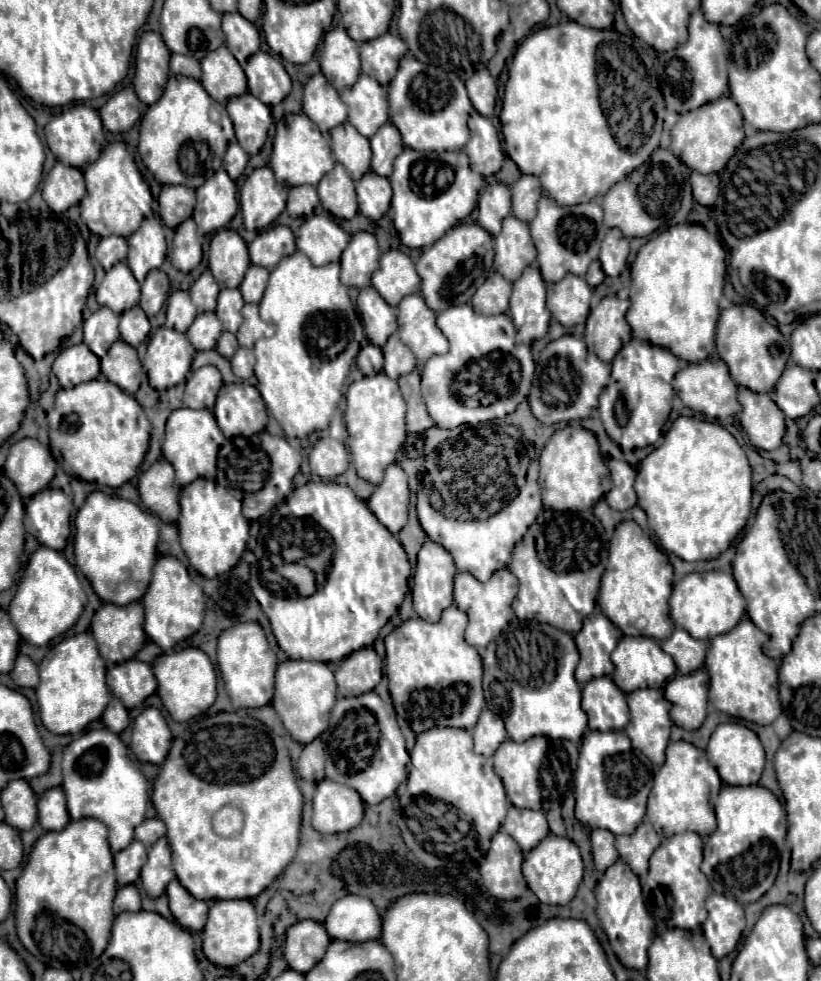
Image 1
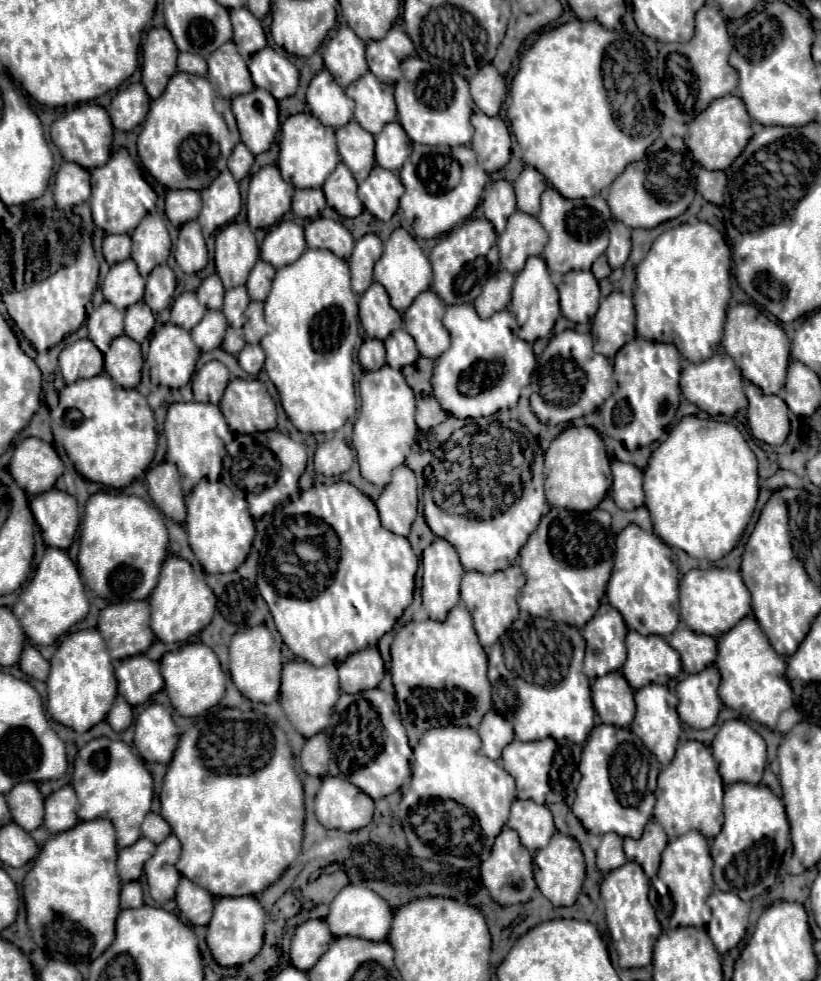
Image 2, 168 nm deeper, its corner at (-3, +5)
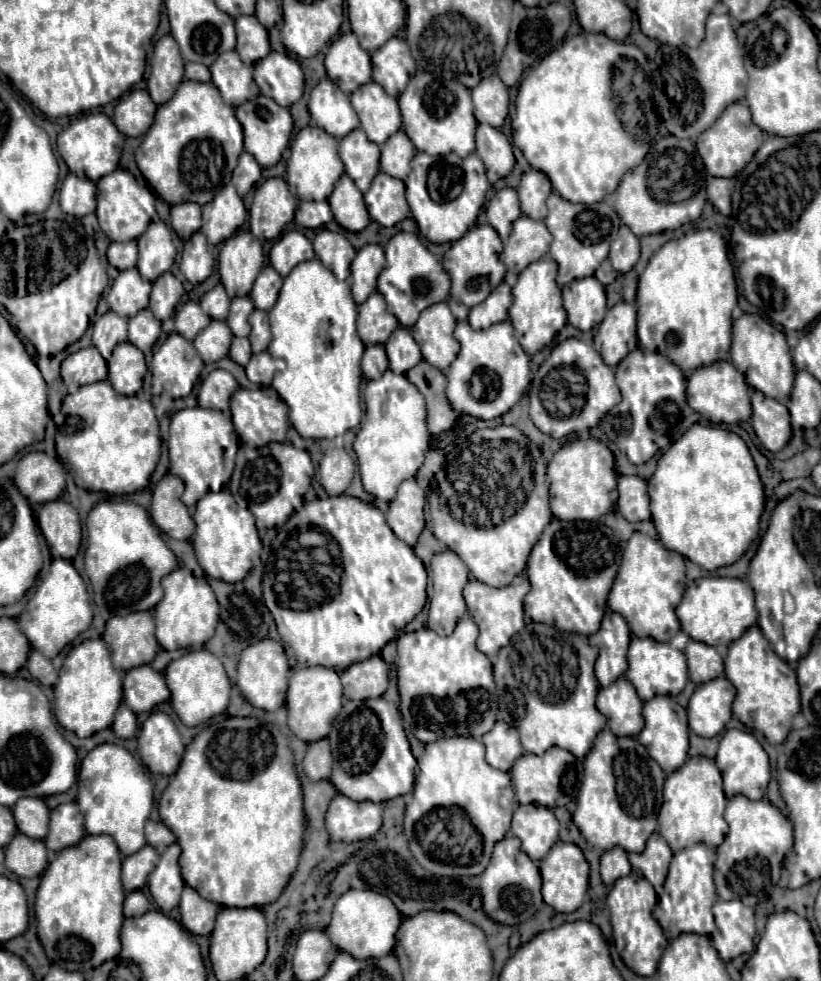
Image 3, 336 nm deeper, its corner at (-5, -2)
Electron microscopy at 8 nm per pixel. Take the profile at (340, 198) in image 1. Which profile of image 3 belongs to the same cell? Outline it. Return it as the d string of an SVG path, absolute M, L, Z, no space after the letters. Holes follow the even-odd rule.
M348 175L340 177L332 195L328 197L328 203L332 207L338 225L344 227L346 231L358 233L370 223L370 215L366 211L362 193L358 191L358 187Z

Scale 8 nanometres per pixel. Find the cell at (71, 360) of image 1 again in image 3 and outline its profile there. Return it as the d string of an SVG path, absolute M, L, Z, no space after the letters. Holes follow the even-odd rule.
M96 347L80 349L62 361L62 379L68 387L90 385L106 379L106 375L106 361L102 359Z

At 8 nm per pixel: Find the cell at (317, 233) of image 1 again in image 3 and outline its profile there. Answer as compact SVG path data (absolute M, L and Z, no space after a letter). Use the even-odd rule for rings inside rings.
M320 231L314 239L314 251L318 255L318 259L330 267L330 271L334 271L334 275L342 281L348 279L350 275L350 263L356 255L354 247L350 245L350 241L334 231Z

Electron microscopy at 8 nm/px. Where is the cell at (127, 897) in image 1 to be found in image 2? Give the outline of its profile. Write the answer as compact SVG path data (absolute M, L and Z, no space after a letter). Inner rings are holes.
M140 882L124 884L122 894L120 894L120 908L140 908L142 902L142 886Z

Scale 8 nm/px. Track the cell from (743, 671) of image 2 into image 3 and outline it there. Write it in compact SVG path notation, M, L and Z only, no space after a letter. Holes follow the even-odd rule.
M752 625L740 639L730 643L724 665L726 677L736 687L736 699L732 703L734 715L748 729L760 731L768 743L780 745L792 729L792 717L800 711L796 671L772 651L758 625Z

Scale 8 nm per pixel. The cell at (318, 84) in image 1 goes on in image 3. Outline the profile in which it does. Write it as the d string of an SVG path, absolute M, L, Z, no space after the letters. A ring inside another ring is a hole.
M322 79L312 89L308 111L312 121L336 139L346 137L360 125L356 111L350 107L350 97L340 87L330 83L330 79Z

